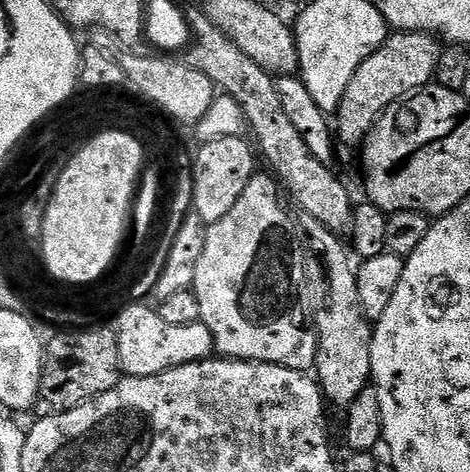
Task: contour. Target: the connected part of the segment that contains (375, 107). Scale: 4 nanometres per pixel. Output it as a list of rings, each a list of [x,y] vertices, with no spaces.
[[[422,32],[392,33],[383,46],[377,48],[377,52],[373,52],[373,56],[369,56],[369,60],[365,60],[365,64],[361,64],[361,68],[357,68],[357,72],[353,72],[353,80],[349,80],[349,88],[345,88],[345,96],[337,111],[338,141],[340,143],[341,141],[356,142],[356,144],[366,142],[367,135],[375,127],[375,121],[383,115],[388,106],[392,106],[394,102],[400,101],[404,96],[410,96],[415,91],[424,89],[435,78],[435,66],[439,62],[440,49],[440,43],[430,34]]]

